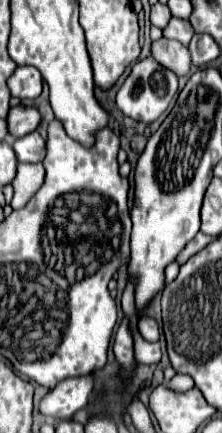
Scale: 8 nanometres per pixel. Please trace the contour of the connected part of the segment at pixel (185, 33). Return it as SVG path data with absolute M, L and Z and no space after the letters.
M171 18L169 24L163 28L163 36L165 38L173 38L179 40L181 44L189 44L189 40L193 38L193 28L189 24L189 20L181 20L181 18Z

